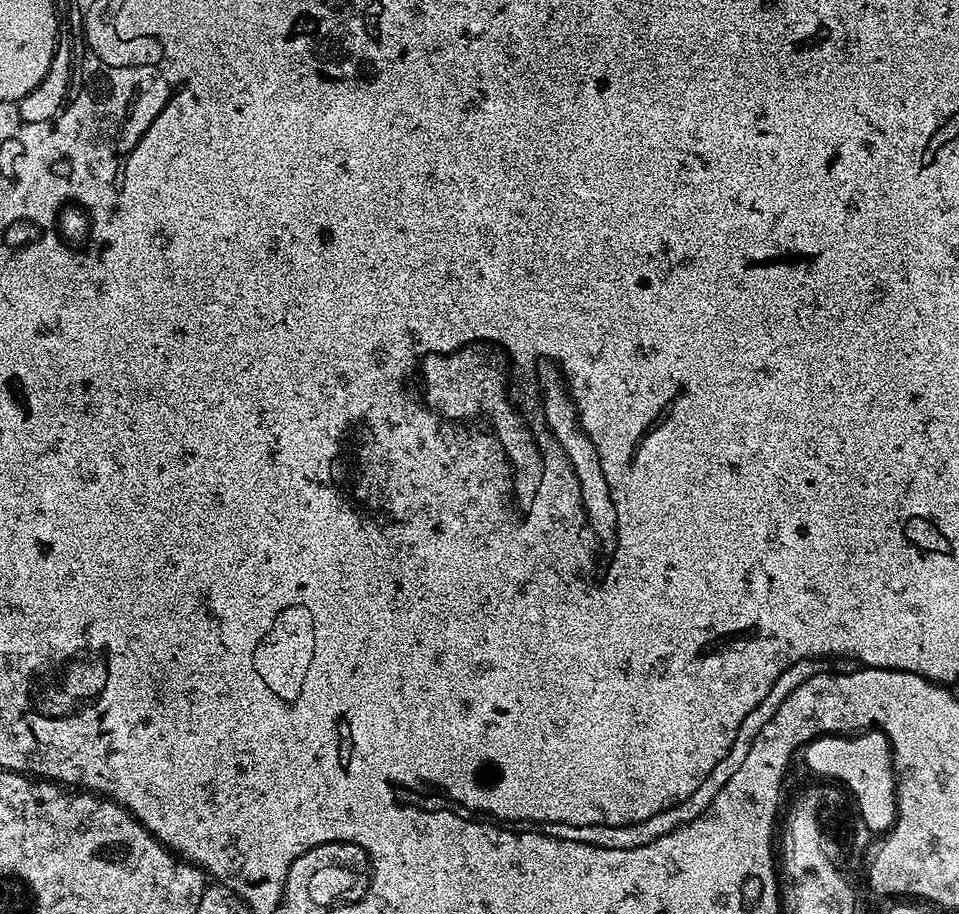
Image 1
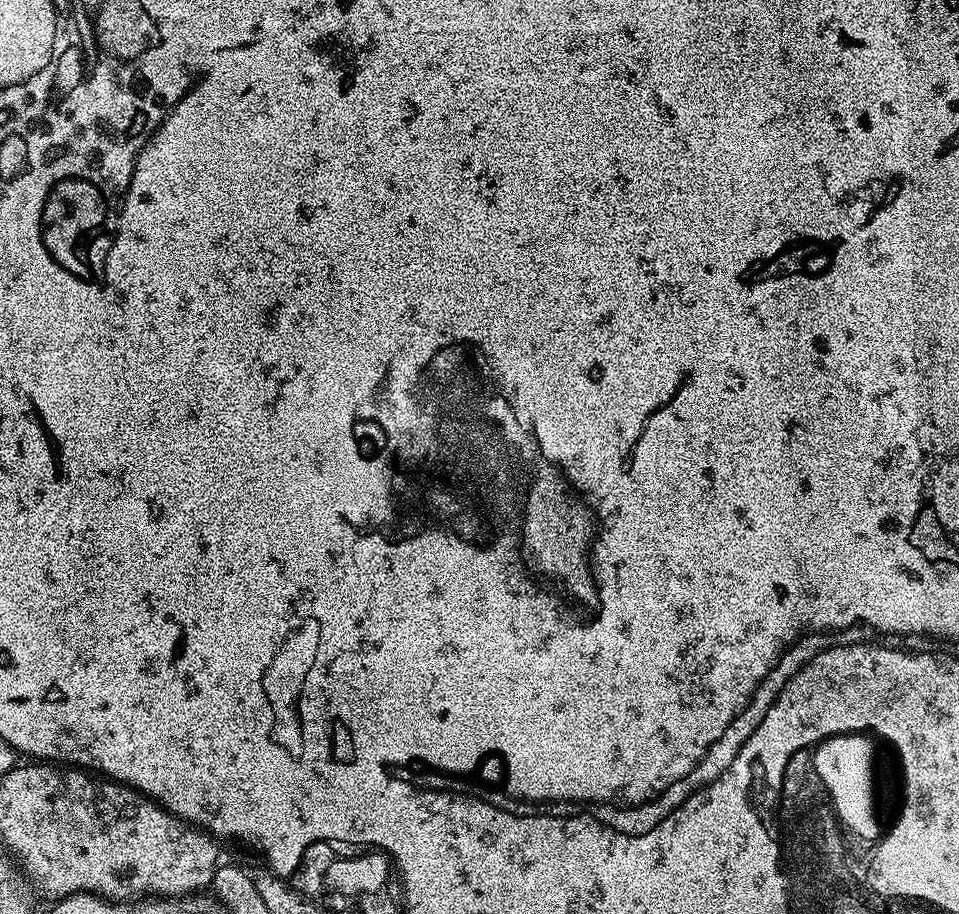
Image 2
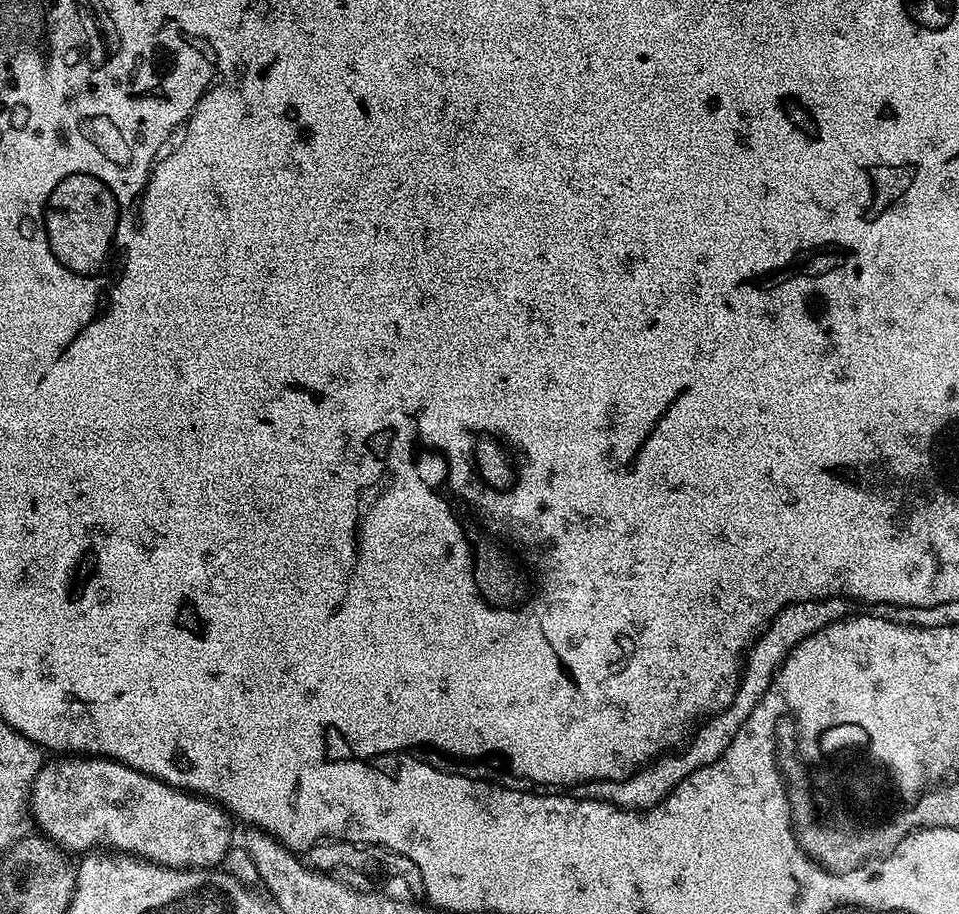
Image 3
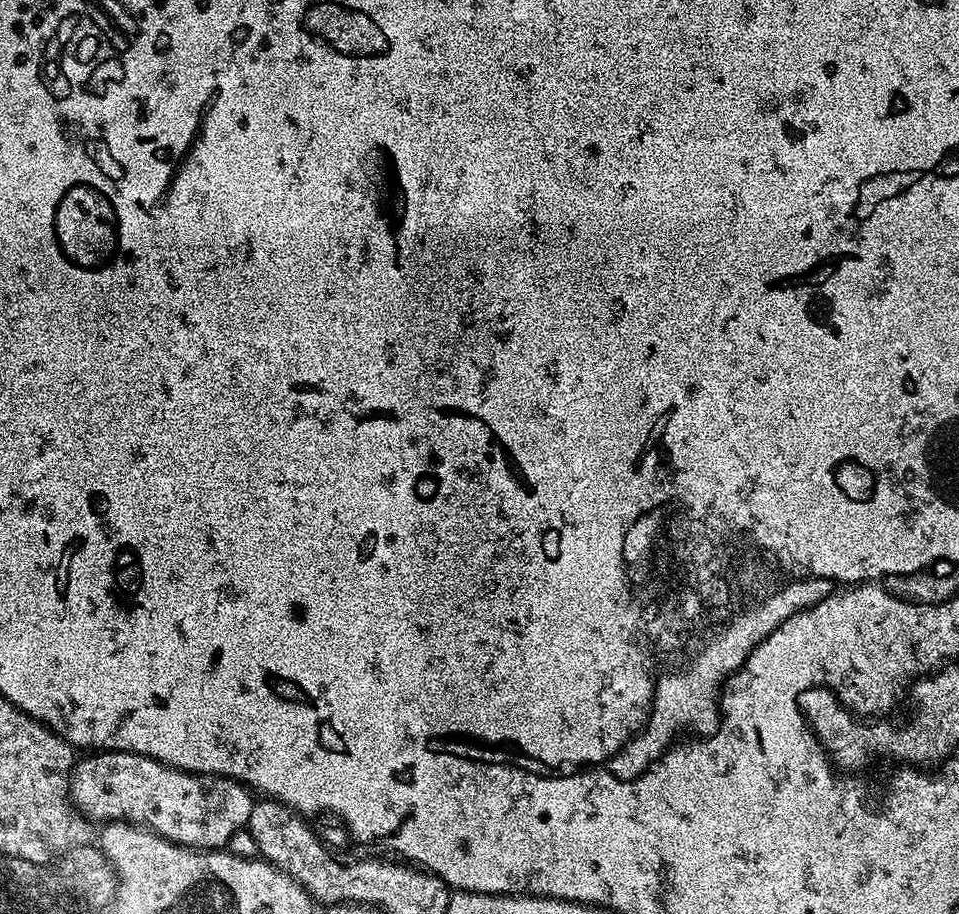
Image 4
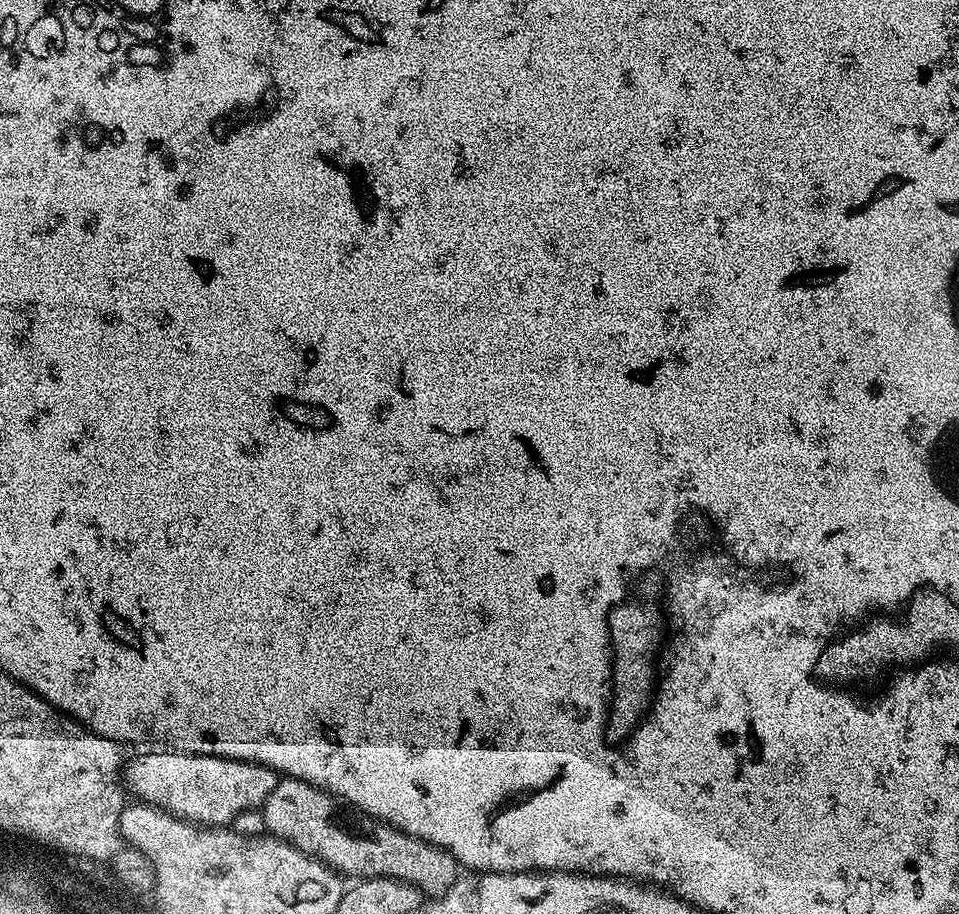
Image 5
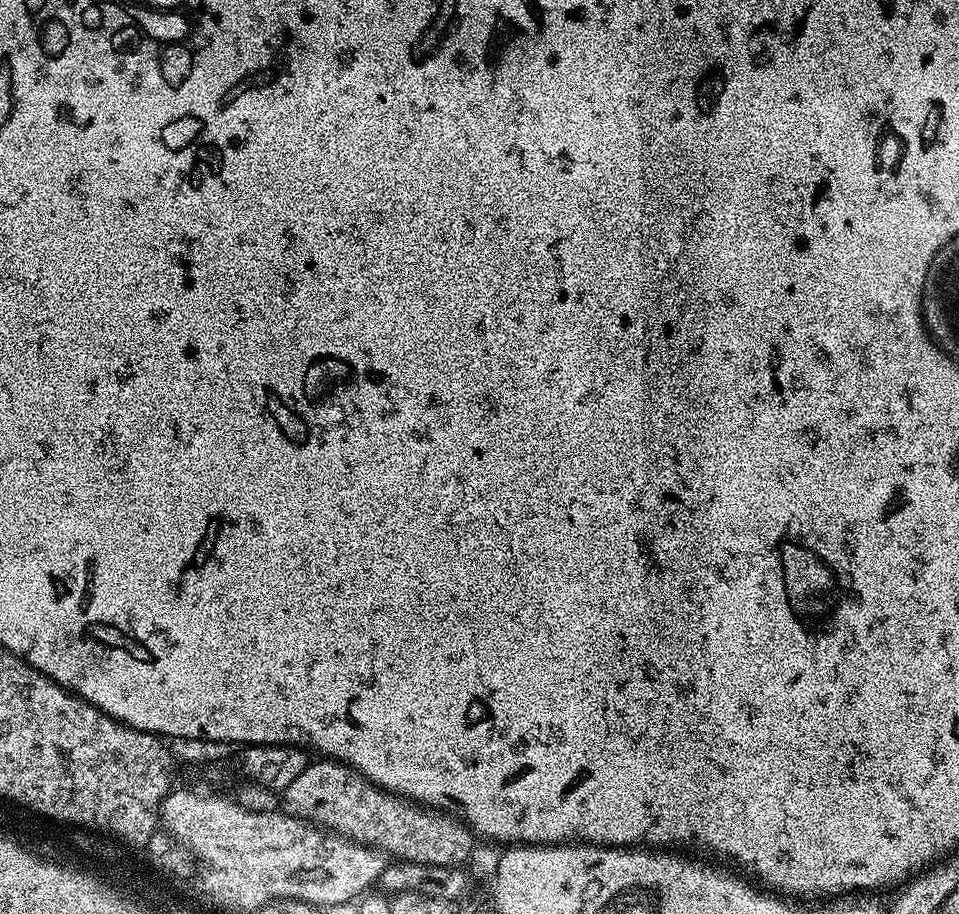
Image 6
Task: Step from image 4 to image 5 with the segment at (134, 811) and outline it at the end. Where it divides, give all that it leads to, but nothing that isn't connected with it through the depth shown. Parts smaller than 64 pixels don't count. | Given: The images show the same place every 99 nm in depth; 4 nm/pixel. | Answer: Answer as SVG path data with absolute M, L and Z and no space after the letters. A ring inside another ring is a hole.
M160 750L164 752L148 752L145 756L136 756L127 761L122 772L122 780L127 791L132 792L137 801L145 804L155 804L169 812L171 816L179 816L182 820L199 822L204 826L228 826L232 819L243 811L263 809L266 798L278 786L281 777L273 768L261 764L251 764L245 760L227 760L221 756L196 756L193 752L177 752L175 750Z

